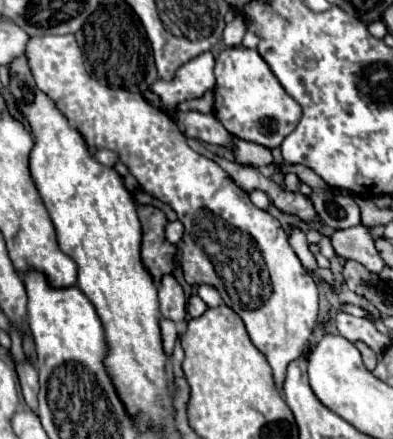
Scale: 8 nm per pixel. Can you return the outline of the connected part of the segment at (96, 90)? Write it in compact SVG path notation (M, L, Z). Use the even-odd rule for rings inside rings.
M75 33L31 37L25 55L35 85L53 99L57 109L67 117L69 125L81 133L87 147L115 151L119 155L119 161L127 165L129 173L137 179L143 191L163 201L177 213L177 219L185 227L181 247L181 269L185 281L189 285L211 285L221 293L225 305L229 305L243 319L253 345L267 357L277 389L283 389L289 363L303 355L317 325L319 289L313 275L301 265L289 247L281 223L271 213L255 207L249 195L237 187L235 181L217 163L195 153L187 145L187 137L179 131L171 115L147 103L141 93L131 93L127 89L109 89L95 81L85 71L83 53L79 49ZM235 277L241 277L241 287L233 287Z

